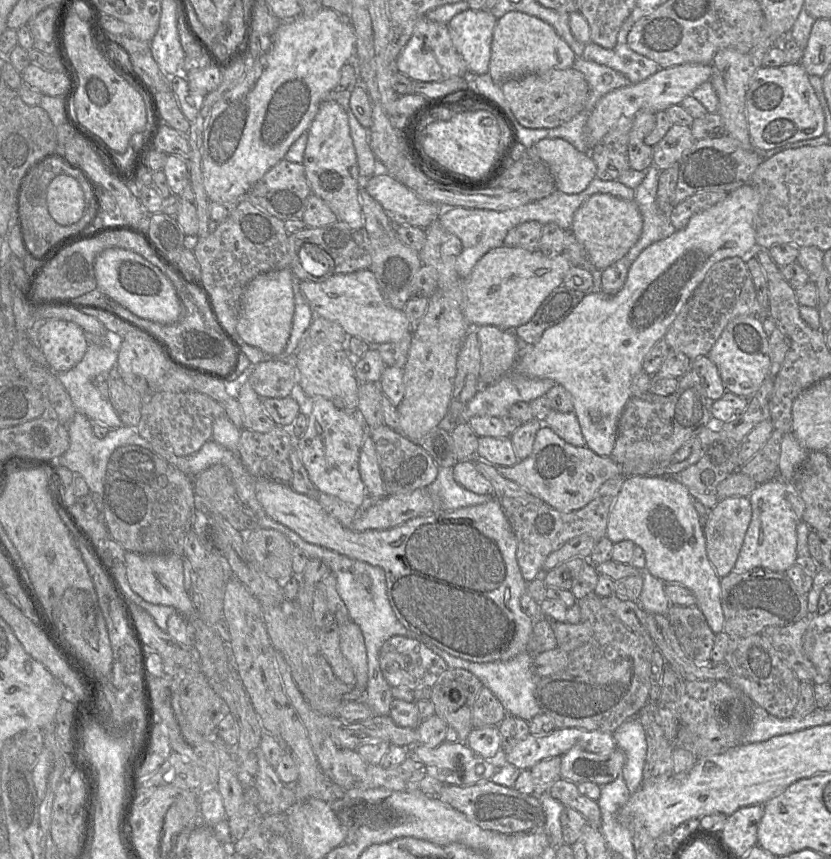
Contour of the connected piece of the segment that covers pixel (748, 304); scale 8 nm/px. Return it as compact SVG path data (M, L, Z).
M726 258L709 270L668 327L664 339L670 349L681 351L694 360L707 355L725 326L733 318L742 315L757 315L761 318L753 279L745 258Z

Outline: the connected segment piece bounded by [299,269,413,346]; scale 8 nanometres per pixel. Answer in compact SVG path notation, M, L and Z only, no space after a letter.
M369 269L358 270L348 274L337 274L323 282L303 280L299 282L301 292L315 316L339 324L348 336L355 336L366 341L370 346L398 342L407 334L412 334L413 324L402 310L390 306L384 299L374 273Z

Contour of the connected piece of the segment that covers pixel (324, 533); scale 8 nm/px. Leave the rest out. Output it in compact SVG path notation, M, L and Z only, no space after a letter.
M257 478L255 492L264 511L273 520L292 529L305 541L383 568L388 599L397 619L424 641L452 656L478 663L508 661L528 651L535 622L520 605L528 583L519 568L517 539L500 499L414 517L389 529L354 531L328 514L317 498L296 492L290 484Z

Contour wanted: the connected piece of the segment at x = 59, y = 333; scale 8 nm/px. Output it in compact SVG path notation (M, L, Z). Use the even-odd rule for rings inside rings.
M48 320L38 332L40 349L55 373L72 369L83 358L89 340L75 323Z

